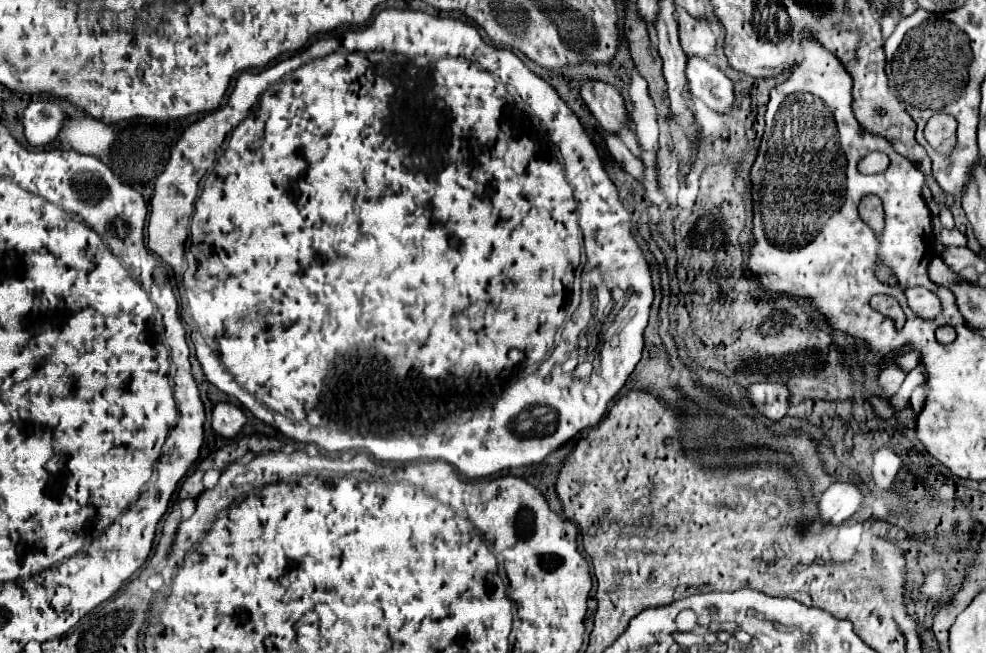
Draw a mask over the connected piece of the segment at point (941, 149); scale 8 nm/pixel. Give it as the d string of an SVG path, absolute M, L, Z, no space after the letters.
M933 114L925 124L925 140L937 150L939 154L949 156L955 148L957 140L957 122L951 114Z

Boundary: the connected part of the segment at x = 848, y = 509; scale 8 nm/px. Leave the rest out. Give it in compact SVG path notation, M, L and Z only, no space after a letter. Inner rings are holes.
M835 482L819 498L819 520L837 528L859 510L861 500L863 496L857 486Z

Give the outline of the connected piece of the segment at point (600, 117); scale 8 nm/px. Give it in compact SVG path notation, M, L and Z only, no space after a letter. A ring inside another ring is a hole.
M583 80L581 98L595 120L603 126L609 134L619 134L627 128L627 110L625 102L617 88L601 80Z

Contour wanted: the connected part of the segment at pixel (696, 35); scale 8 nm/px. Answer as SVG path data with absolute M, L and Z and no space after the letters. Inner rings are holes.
M679 6L677 22L681 48L685 50L685 54L699 54L701 58L709 58L711 54L715 54L715 34L705 18L695 18Z

